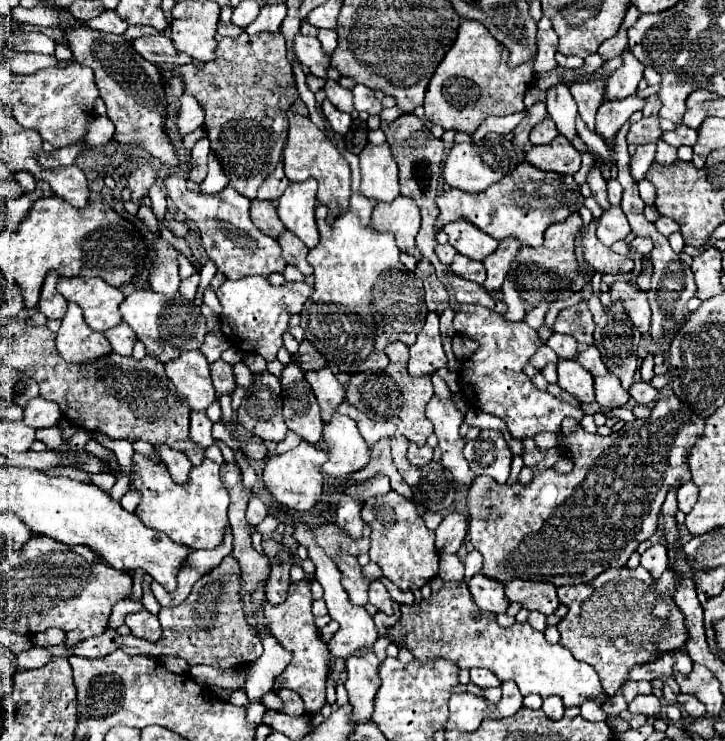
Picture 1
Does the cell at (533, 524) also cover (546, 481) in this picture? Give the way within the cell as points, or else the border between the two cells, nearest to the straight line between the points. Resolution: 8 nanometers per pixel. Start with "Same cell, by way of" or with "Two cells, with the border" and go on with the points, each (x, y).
Same cell, by way of (530, 519), (527, 505), (538, 484)

